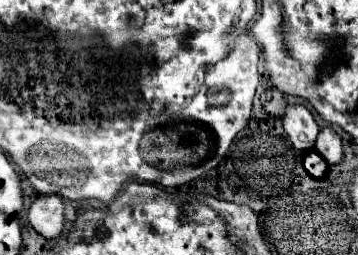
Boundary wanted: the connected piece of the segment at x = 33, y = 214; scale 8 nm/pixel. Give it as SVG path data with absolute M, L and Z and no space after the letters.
M36 195L28 209L28 221L46 239L58 237L64 225L62 199L58 195Z

